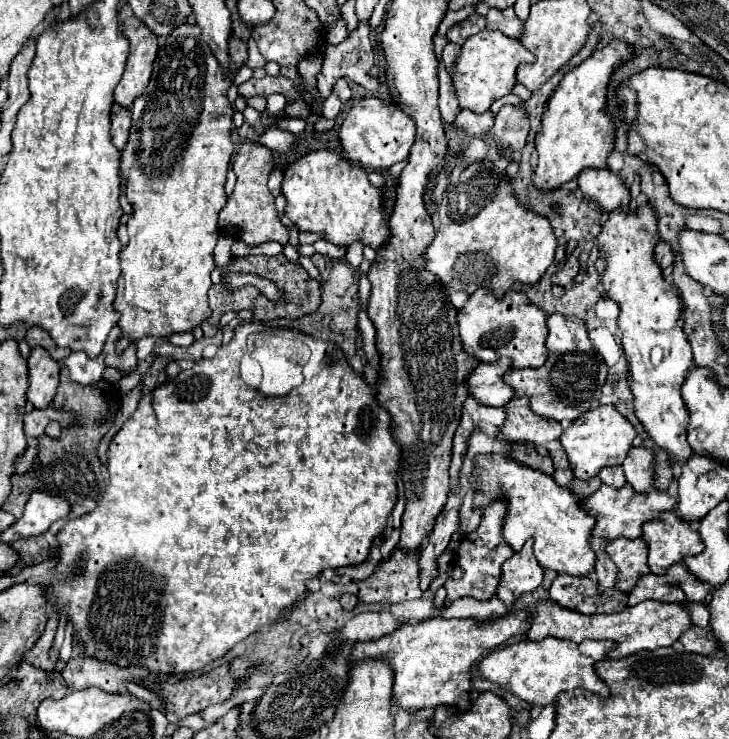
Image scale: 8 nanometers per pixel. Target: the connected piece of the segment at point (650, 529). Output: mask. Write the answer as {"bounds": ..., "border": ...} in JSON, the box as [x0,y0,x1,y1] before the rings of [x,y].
{"bounds":[642,511,704,575],"border":[[[662,511],[656,519],[652,521],[646,521],[642,525],[642,539],[648,543],[648,567],[654,575],[660,575],[664,573],[670,565],[674,563],[680,563],[686,555],[696,555],[704,549],[696,529],[688,523],[682,523],[680,517],[676,515],[676,511]]]}

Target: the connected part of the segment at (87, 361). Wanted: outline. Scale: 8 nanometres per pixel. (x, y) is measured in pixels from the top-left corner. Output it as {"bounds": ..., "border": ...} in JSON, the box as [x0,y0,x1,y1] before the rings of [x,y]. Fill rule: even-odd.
{"bounds":[62,353,106,385],"border":[[[70,353],[66,359],[62,359],[62,367],[66,367],[72,381],[80,385],[98,383],[106,369],[102,355],[96,359],[90,359],[86,353]]]}

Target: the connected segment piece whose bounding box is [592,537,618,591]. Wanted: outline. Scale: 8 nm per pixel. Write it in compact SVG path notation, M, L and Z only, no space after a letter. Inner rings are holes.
M592 539L592 549L594 549L594 553L596 553L596 573L598 573L598 585L600 585L600 589L604 591L604 589L610 589L610 587L614 587L614 581L616 581L616 573L618 573L618 569L616 569L616 565L608 559L608 555L606 555L606 551L604 551L604 547L606 547L606 543L608 543L608 539Z

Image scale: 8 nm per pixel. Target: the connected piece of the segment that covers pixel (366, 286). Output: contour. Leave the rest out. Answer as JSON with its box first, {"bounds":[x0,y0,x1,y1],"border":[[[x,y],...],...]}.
{"bounds":[359,274,371,311],"border":[[[362,274],[359,279],[359,299],[361,307],[360,309],[363,311],[367,310],[370,290],[371,290],[371,284],[366,274]]]}

